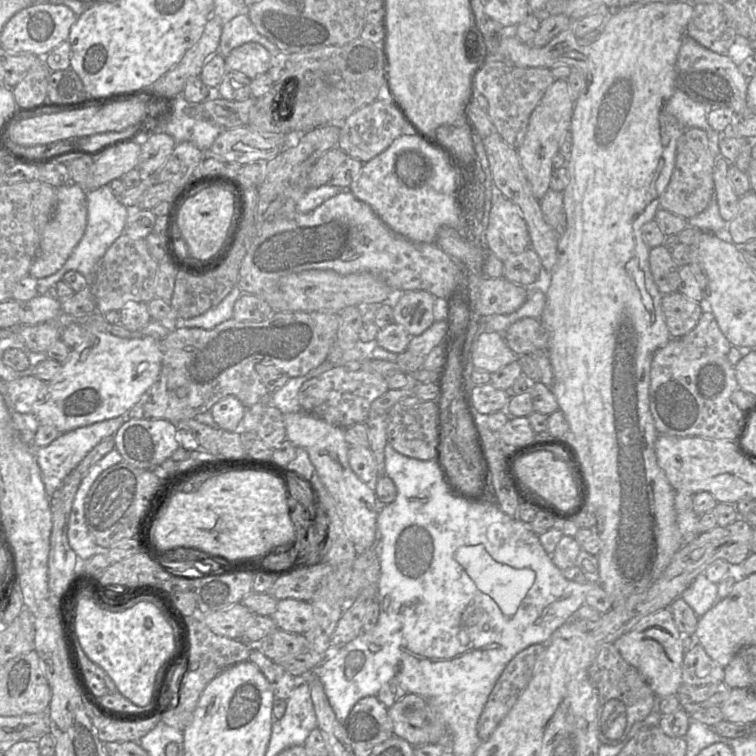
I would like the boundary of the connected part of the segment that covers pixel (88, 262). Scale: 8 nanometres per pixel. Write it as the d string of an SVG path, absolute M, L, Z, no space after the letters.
M108 184L95 190L88 190L87 224L83 237L60 270L48 277L37 279L38 294L45 295L50 287L63 280L64 275L71 270L77 271L89 279L95 270L95 266L104 256L107 249L115 242L115 240L124 234L129 210L130 209L123 205L112 193L110 185Z

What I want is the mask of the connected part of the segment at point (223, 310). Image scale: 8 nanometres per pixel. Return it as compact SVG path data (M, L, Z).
M237 284L217 306L197 317L178 322L176 328L213 329L218 324L233 318L235 302L242 294L243 292Z

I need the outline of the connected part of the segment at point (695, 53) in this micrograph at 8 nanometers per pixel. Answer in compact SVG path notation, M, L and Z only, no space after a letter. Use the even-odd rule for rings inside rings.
M686 35L679 49L676 62L676 88L685 92L694 101L711 108L729 108L736 118L750 114L746 93L748 80L727 54L718 54L697 43Z

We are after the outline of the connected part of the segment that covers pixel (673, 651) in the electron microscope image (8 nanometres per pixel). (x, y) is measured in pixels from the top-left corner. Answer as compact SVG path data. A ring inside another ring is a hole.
M669 608L642 619L613 644L622 658L641 673L657 697L676 695L683 683L682 662L685 653L682 648L681 633L676 628Z

